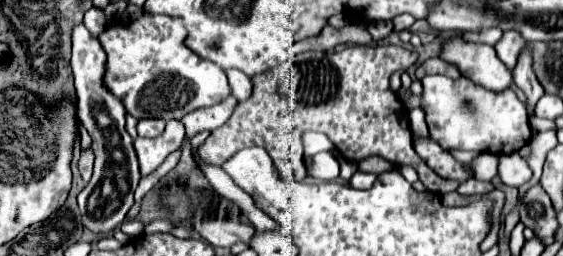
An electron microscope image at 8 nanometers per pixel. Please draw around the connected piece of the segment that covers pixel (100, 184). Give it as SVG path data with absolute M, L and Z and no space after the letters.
M80 23L72 33L72 73L78 95L78 119L92 137L92 149L96 155L94 173L88 185L78 195L78 207L82 213L82 225L88 231L114 231L126 217L134 203L134 189L140 181L138 157L132 145L132 137L124 129L126 109L122 101L104 85L106 53L98 39L94 39Z

